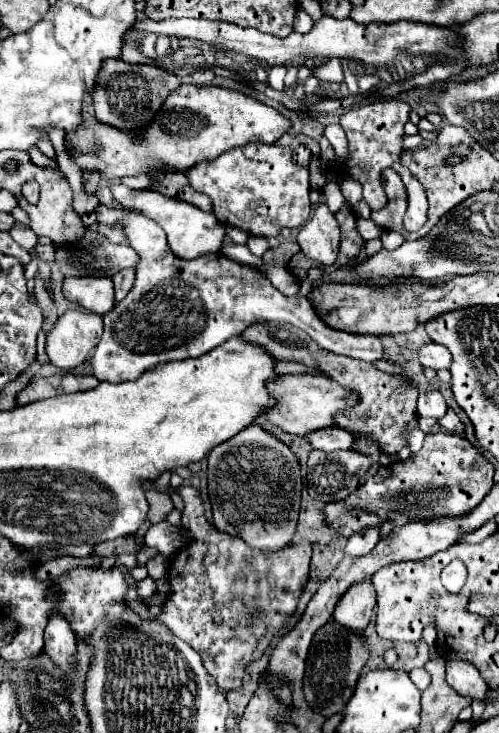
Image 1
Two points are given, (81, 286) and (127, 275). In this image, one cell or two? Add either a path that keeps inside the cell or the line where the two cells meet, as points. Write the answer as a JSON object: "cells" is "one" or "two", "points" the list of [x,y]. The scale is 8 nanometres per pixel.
{"cells":"two","points":[[112,278],[114,283],[116,304]]}

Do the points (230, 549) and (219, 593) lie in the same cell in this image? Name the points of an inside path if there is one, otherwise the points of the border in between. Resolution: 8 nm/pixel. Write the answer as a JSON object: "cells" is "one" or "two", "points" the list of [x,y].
{"cells":"one","points":[[233,570]]}

